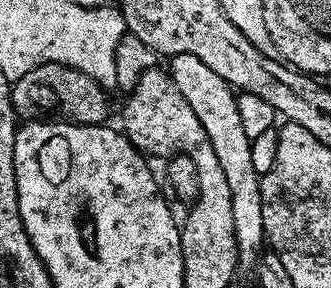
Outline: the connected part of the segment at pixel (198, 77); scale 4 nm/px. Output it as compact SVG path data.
M192 55L170 56L169 74L177 85L181 97L189 101L193 113L197 113L197 121L201 121L201 129L205 129L205 137L209 137L209 145L213 145L213 153L217 153L217 162L225 173L225 181L229 185L229 197L233 201L233 229L237 233L237 249L239 261L244 268L254 268L261 248L265 243L263 218L261 217L261 174L253 169L250 153L251 139L245 137L245 128L241 125L241 109L236 92L201 57Z

